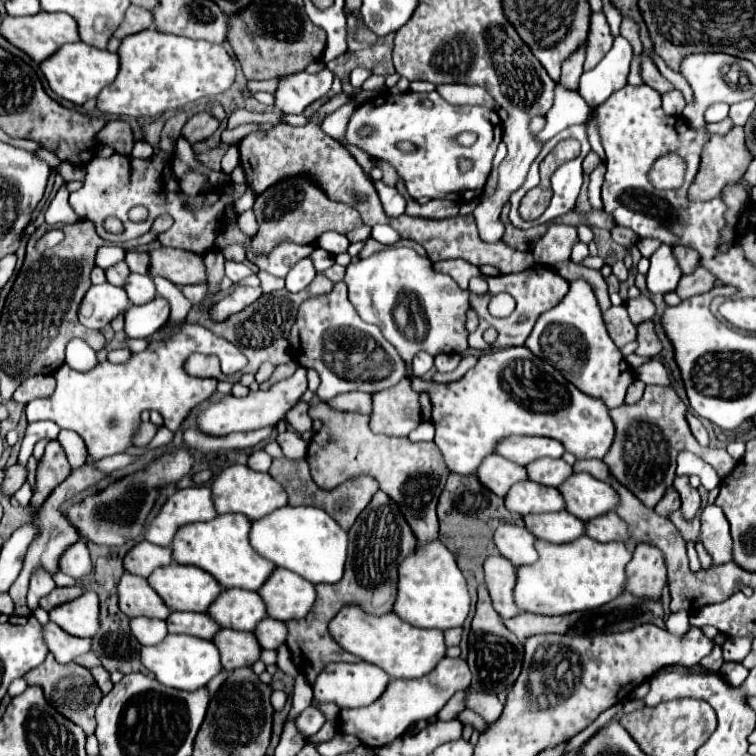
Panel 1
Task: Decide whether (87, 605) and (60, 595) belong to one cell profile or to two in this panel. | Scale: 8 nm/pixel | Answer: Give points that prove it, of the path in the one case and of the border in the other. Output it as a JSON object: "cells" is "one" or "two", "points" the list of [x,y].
{"cells":"two","points":[[49,612],[51,612],[53,609],[58,609],[61,605],[64,605],[69,601],[77,600],[79,597],[83,596],[84,592]]}

